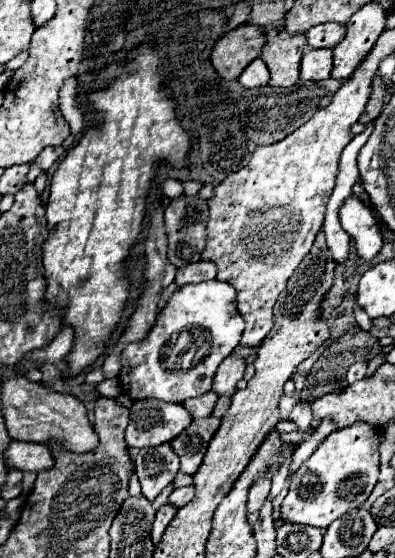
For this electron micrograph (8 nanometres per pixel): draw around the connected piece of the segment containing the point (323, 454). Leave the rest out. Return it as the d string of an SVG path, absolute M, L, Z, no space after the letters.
M354 422L344 430L332 432L292 474L290 490L282 502L282 520L326 528L348 510L358 508L378 480L378 444L378 430L366 422Z

